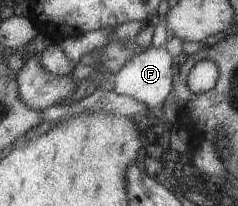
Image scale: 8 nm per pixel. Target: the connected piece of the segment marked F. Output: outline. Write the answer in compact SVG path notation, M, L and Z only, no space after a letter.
M162 45L157 49L138 52L117 72L111 74L110 79L114 82L111 93L122 95L122 97L130 96L138 102L145 103L155 117L166 126L166 122L162 120L161 109L165 97L171 91L172 65L172 57Z

